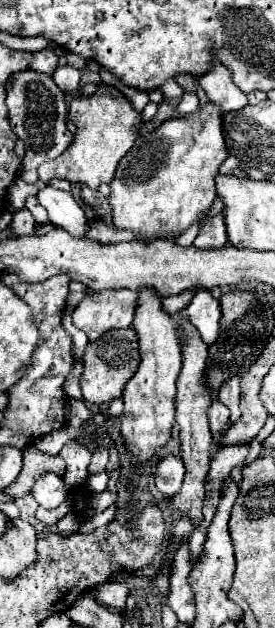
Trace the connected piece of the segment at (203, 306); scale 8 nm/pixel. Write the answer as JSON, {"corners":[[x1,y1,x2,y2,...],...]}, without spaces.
{"corners":[[196,291,192,301,178,311,176,321,190,321,202,341,212,345,218,337,218,321,220,321,220,303,210,295,210,291]]}

